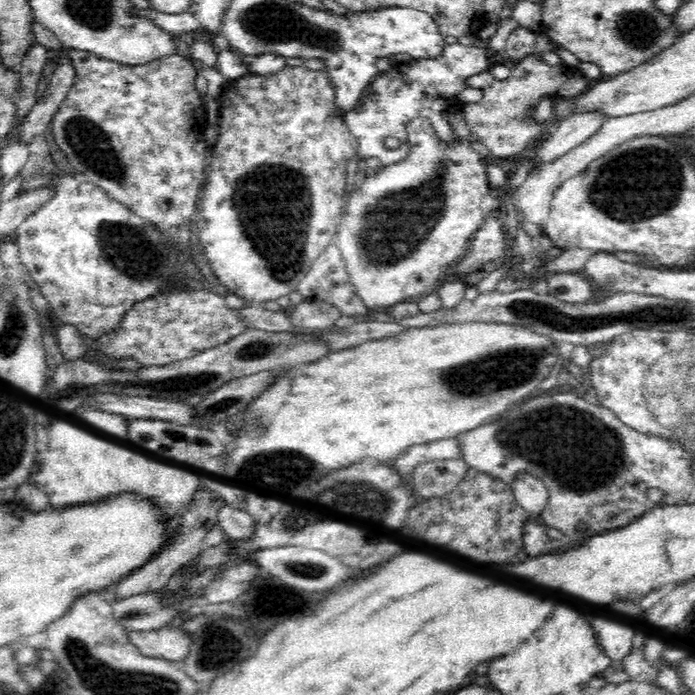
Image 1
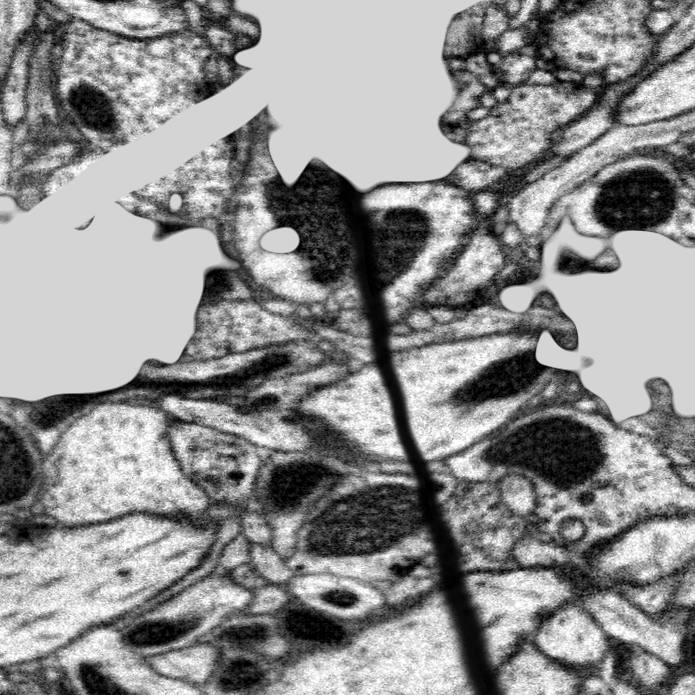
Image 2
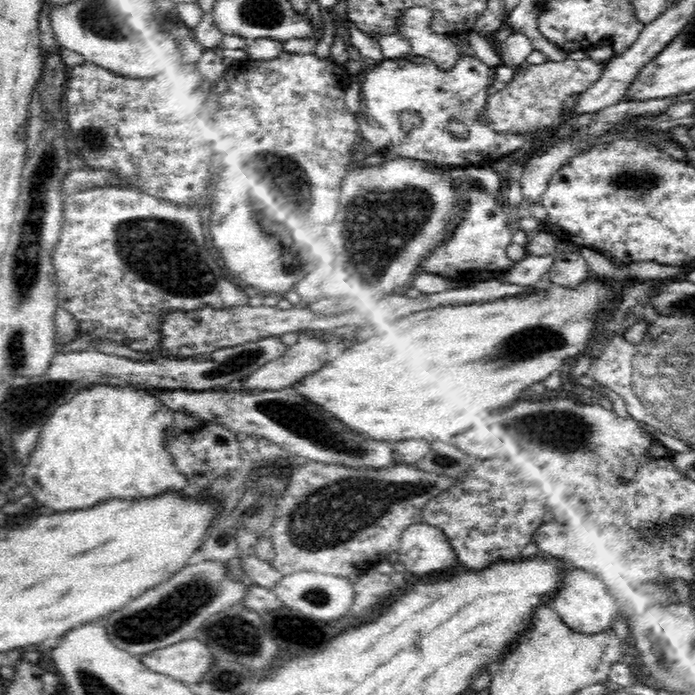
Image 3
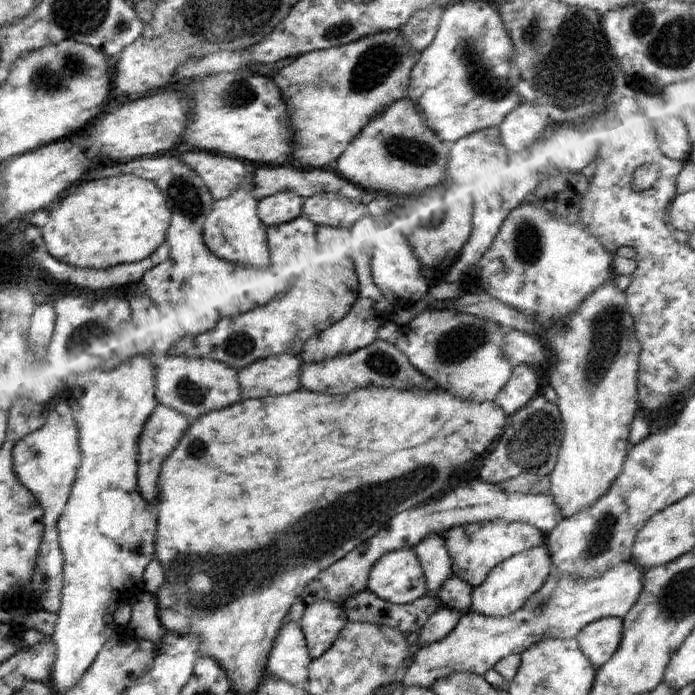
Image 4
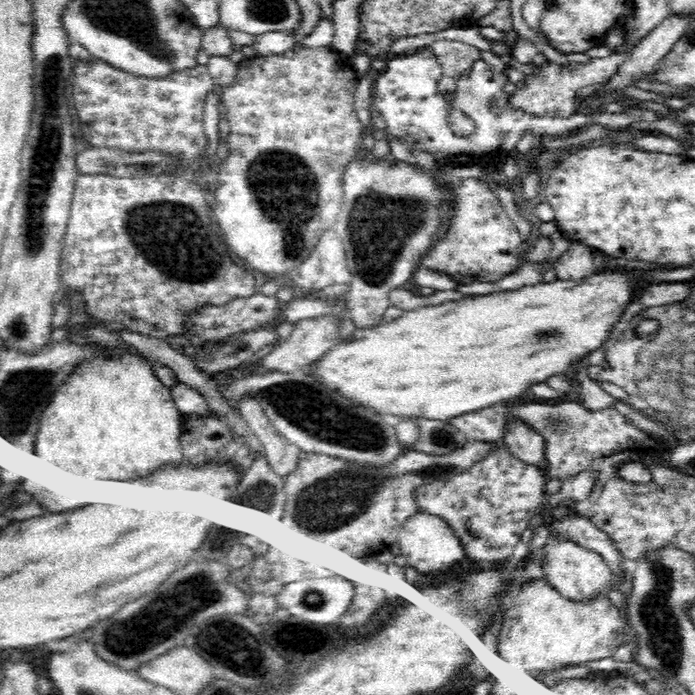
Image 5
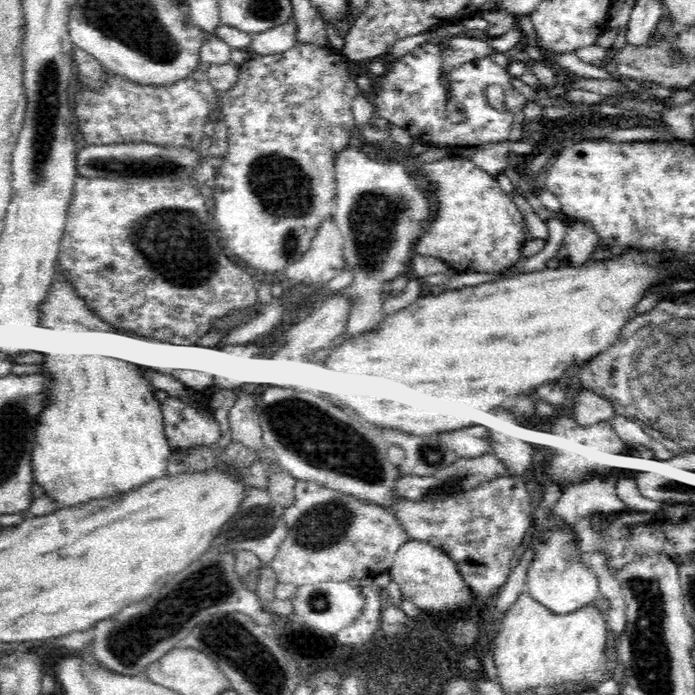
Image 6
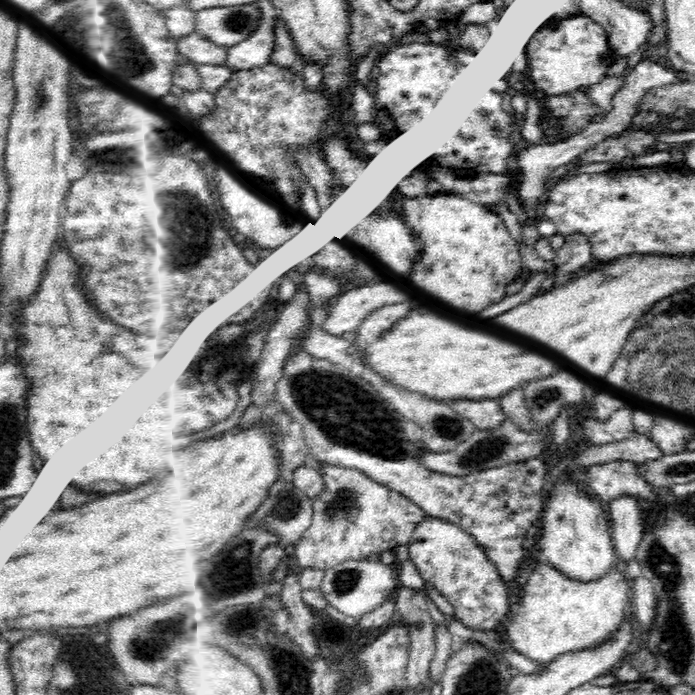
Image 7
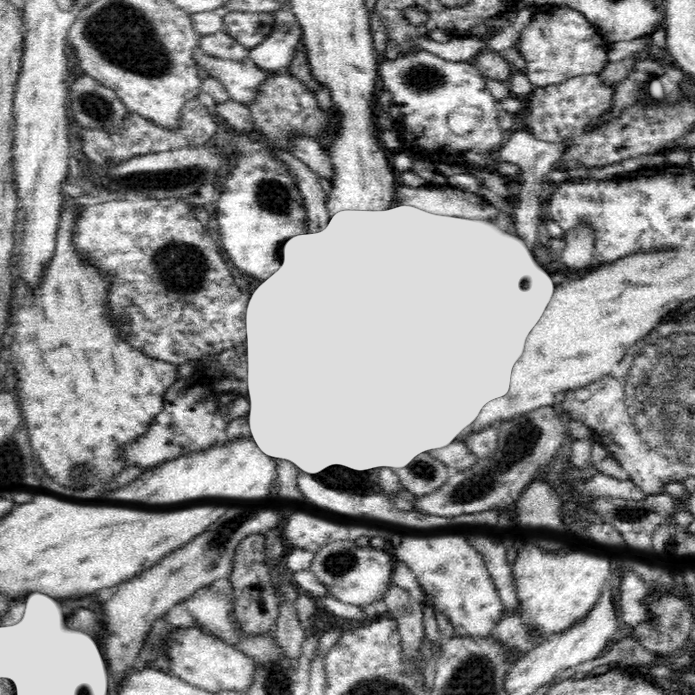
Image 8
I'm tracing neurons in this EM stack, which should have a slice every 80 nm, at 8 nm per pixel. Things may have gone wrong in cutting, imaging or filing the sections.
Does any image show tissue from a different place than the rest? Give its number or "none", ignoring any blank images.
4

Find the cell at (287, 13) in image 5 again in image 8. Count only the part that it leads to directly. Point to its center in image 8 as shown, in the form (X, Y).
(250, 29)

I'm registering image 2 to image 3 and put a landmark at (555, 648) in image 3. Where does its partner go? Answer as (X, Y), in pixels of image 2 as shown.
(528, 671)

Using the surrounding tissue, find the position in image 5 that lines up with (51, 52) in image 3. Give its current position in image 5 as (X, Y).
(51, 39)

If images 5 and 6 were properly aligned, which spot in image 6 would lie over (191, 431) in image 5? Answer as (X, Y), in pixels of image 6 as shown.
(185, 451)

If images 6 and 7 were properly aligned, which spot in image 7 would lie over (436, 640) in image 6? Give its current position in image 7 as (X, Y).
(451, 612)

